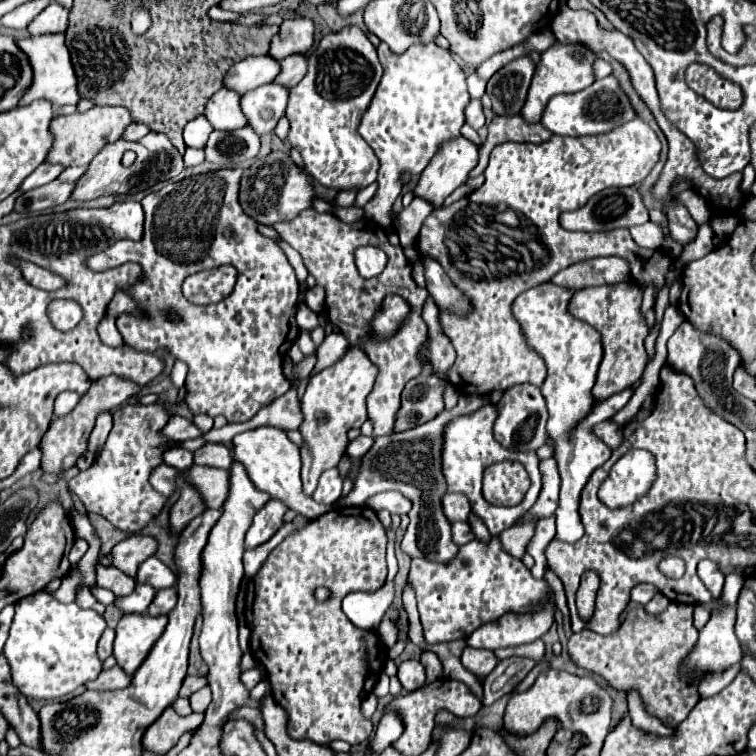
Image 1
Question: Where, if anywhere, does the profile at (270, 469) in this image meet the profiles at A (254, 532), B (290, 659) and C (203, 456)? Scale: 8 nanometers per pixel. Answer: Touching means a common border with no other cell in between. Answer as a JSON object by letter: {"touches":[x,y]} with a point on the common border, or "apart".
{"A":{"touches":[281,501]},"B":{"touches":[321,515]},"C":{"touches":[231,453]}}

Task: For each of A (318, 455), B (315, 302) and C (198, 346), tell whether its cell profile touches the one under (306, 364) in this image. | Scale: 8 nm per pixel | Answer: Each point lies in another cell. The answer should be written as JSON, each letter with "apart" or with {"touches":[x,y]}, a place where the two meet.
{"A":{"touches":[305,389]},"B":"apart","C":{"touches":[283,373]}}

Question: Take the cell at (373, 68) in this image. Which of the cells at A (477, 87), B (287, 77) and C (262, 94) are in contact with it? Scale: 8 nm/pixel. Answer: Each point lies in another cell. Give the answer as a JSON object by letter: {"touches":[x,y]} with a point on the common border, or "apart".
{"A":"apart","B":{"touches":[303,76]},"C":{"touches":[286,102]}}

